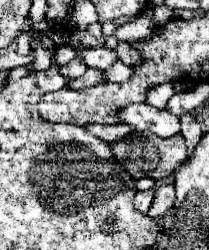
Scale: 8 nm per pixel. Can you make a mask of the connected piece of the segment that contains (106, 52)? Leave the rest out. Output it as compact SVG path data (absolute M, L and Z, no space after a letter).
M100 46L100 48L84 50L84 52L82 52L82 60L84 60L88 66L92 66L92 68L108 70L108 68L118 60L118 54L116 54L114 48Z

